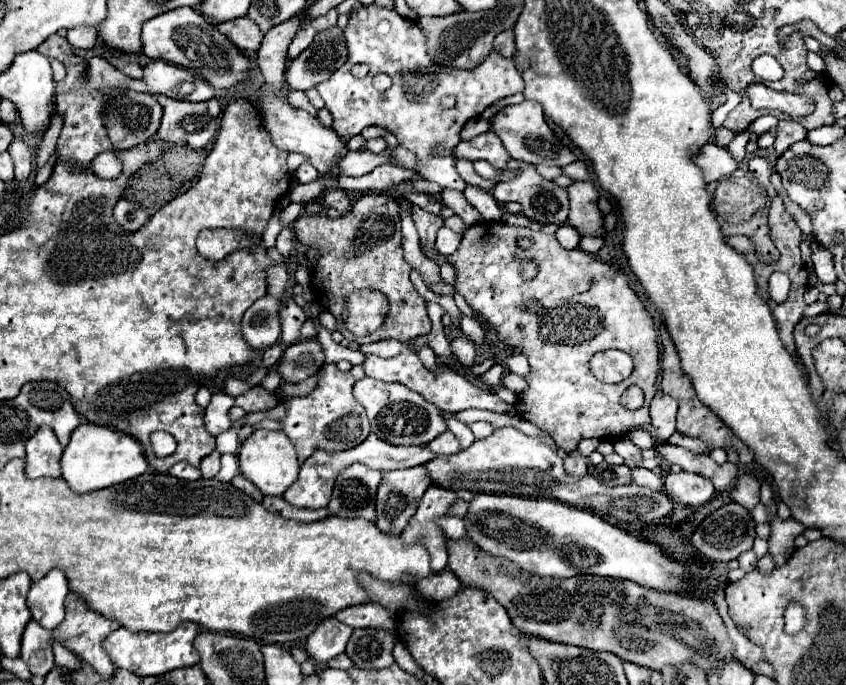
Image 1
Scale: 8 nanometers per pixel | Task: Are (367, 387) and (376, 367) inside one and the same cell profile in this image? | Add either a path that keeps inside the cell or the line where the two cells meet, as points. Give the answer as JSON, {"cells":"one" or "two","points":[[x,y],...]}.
{"cells":"two","points":[[366,376],[381,380],[382,382],[404,384],[410,390],[422,395],[428,402],[441,408],[442,412]]}

